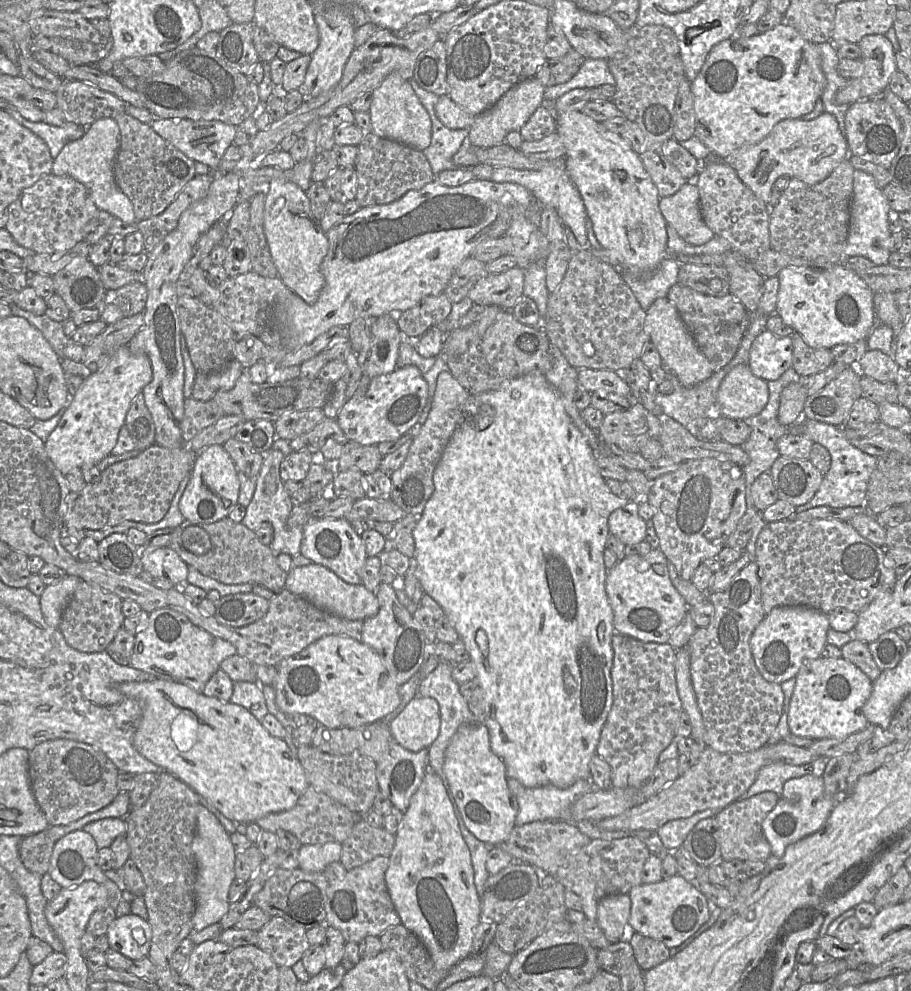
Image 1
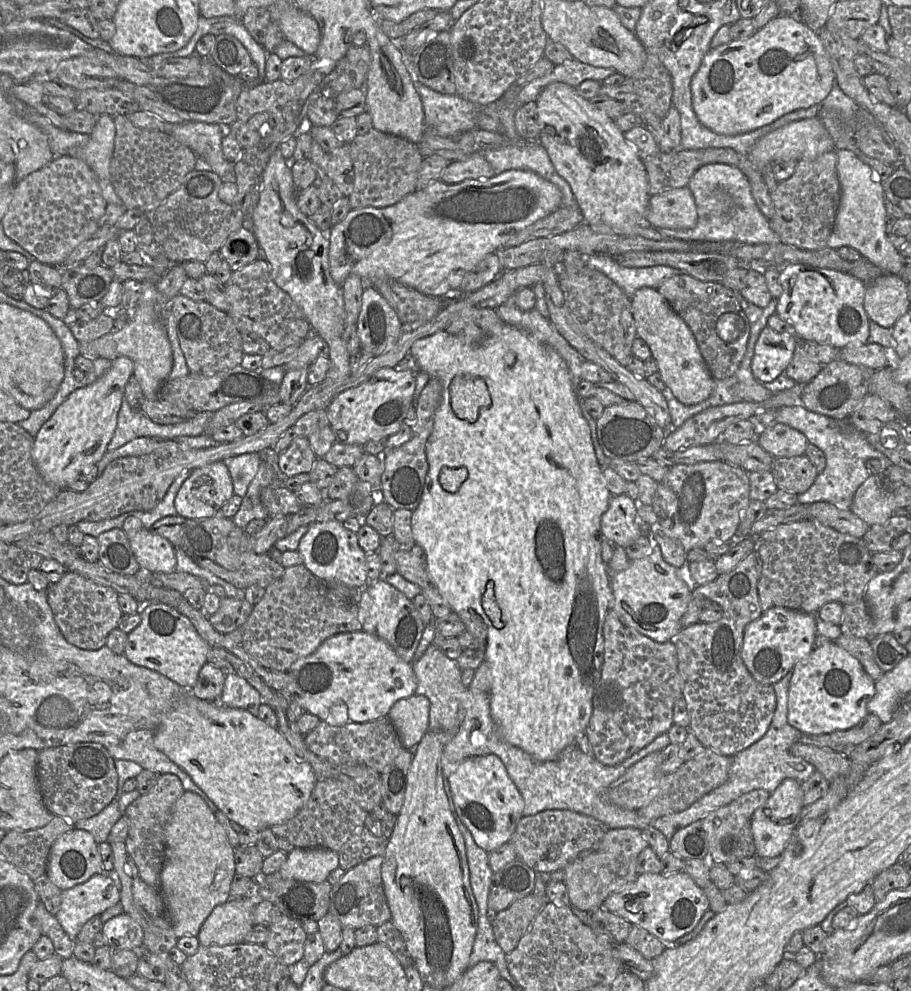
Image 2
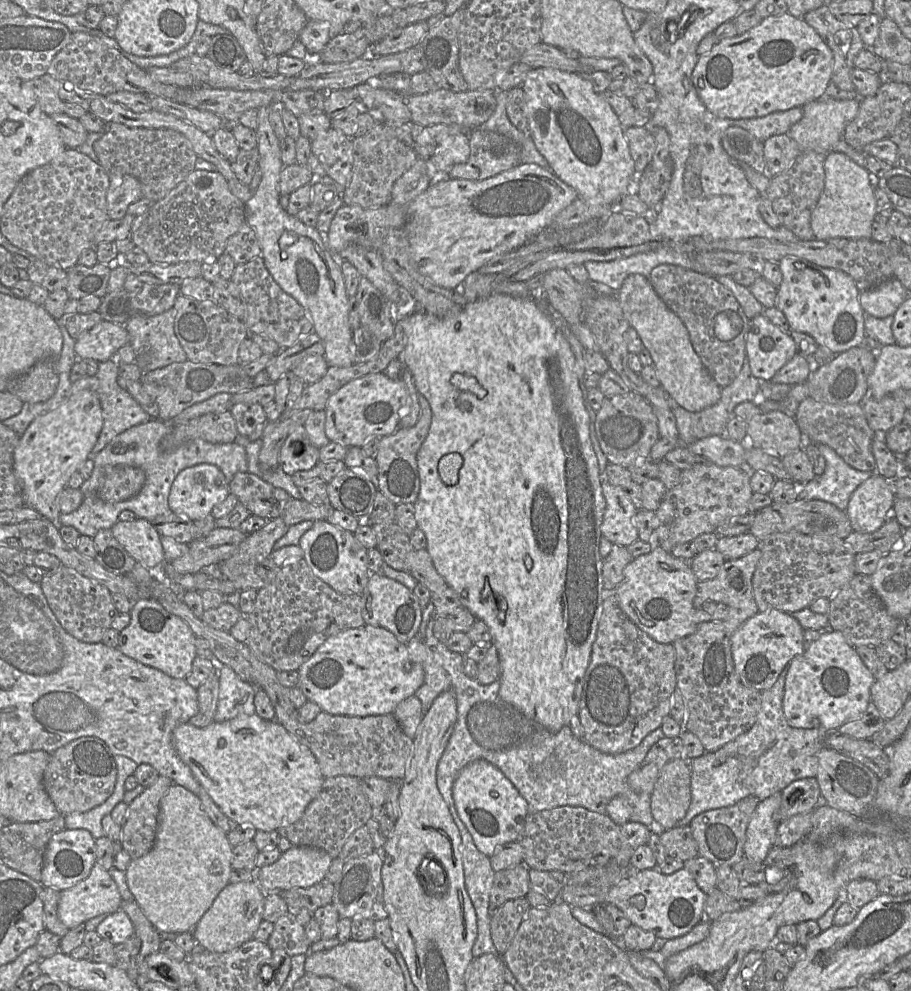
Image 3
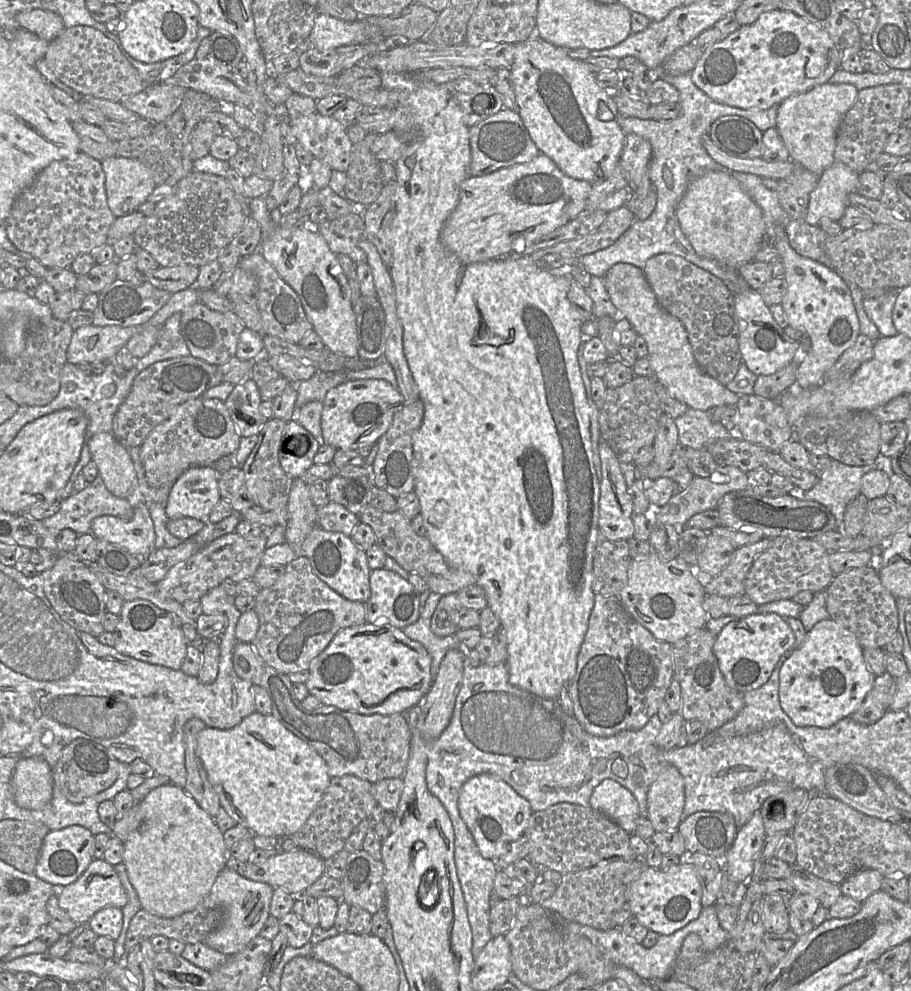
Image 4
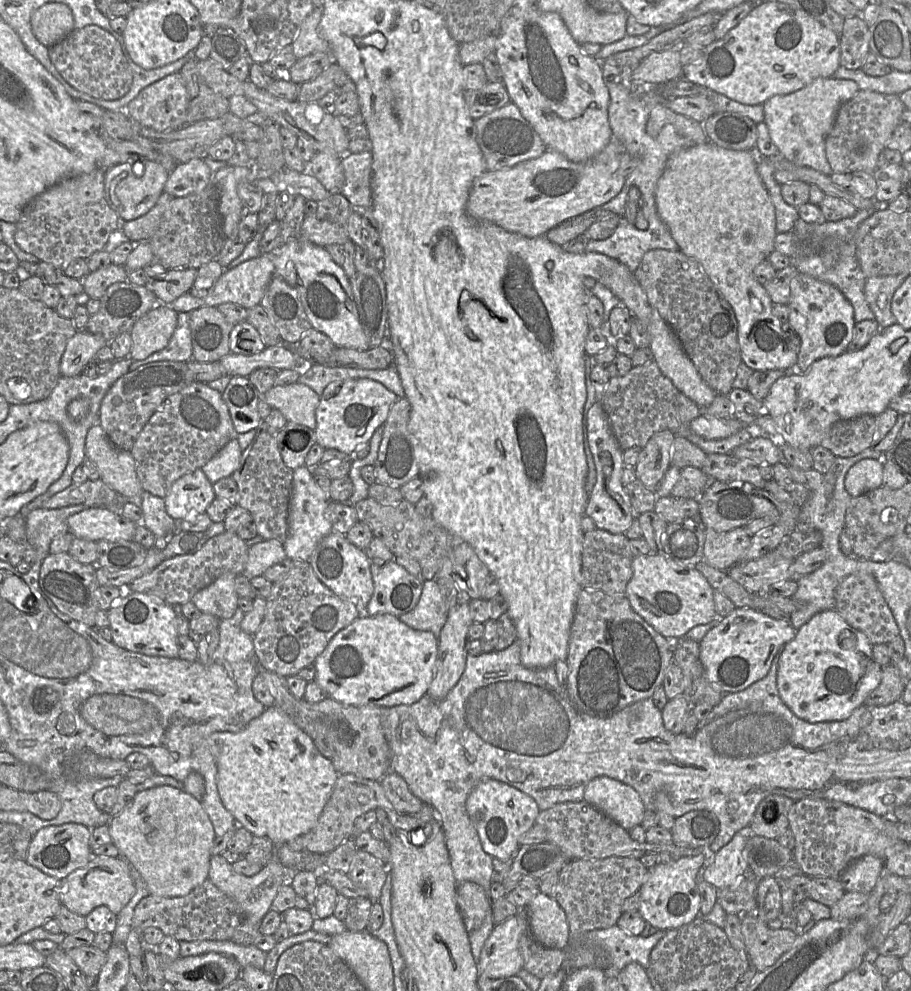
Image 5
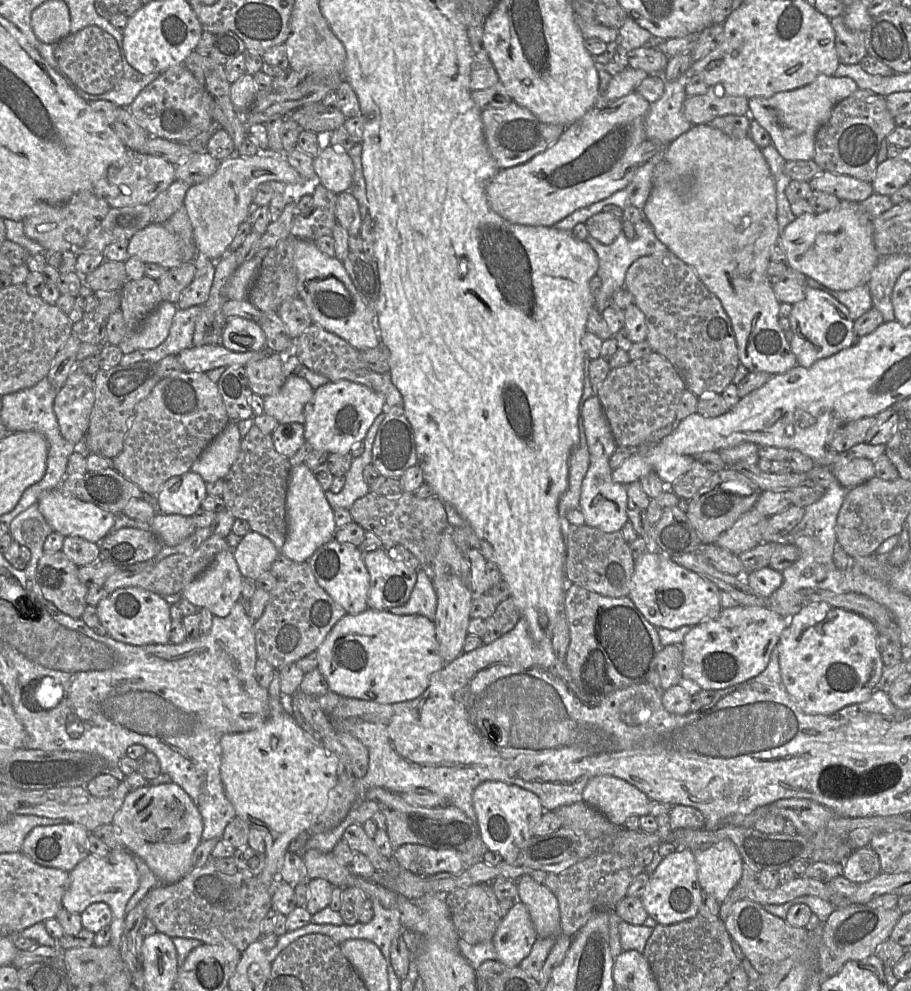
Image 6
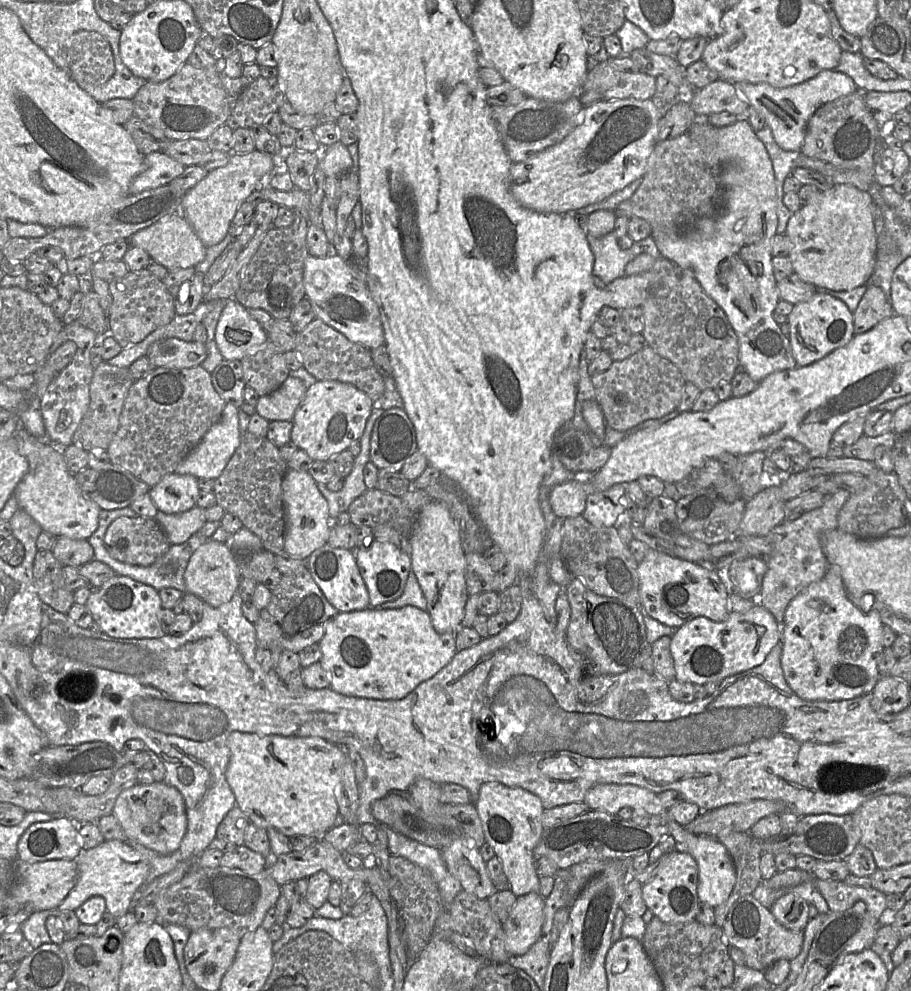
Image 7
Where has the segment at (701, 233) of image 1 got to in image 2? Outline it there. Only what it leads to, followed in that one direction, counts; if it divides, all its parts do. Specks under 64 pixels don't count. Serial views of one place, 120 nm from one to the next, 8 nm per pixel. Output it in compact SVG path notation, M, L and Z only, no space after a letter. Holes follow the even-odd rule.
M685 186L650 196L645 220L656 229L694 228L698 215L690 189Z

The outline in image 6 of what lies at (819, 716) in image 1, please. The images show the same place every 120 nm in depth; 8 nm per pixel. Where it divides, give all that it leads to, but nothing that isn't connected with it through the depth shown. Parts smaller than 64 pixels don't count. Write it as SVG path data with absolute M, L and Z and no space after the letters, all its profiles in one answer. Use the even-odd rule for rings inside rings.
M826 602L804 605L789 620L779 640L779 667L785 690L798 708L811 715L832 715L845 707L866 702L876 690L884 667L876 646L876 625L857 613Z

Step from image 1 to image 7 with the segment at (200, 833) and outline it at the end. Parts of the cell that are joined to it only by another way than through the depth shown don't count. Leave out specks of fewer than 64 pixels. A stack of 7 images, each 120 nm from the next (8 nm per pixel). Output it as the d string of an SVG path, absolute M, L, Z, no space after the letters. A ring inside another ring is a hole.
M162 782L150 785L137 783L117 797L113 814L121 824L127 840L167 855L175 852L187 830L187 816L183 796L173 786Z

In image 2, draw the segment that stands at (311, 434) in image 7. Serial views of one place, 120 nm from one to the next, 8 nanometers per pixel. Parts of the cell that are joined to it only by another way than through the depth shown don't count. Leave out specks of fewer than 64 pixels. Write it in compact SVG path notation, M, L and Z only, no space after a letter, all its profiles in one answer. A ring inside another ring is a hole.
M382 368L359 385L339 393L327 408L336 441L346 445L364 446L370 441L387 439L395 434L412 405L415 386L415 373L411 370Z

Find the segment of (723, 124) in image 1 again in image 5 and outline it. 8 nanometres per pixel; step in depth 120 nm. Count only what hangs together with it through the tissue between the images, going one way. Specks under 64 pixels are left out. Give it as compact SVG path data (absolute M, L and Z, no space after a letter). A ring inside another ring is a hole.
M776 1L755 3L754 9L722 39L703 49L700 59L683 66L684 79L746 105L763 105L775 95L798 91L816 78L830 78L840 67L839 36L804 11Z

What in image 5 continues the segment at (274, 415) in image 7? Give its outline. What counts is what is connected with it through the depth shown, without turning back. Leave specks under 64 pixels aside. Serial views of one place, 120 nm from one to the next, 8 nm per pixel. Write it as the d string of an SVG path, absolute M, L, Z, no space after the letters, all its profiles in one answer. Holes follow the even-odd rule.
M299 382L274 385L262 399L274 409L278 409L287 421L316 428L315 412L320 396L307 385Z

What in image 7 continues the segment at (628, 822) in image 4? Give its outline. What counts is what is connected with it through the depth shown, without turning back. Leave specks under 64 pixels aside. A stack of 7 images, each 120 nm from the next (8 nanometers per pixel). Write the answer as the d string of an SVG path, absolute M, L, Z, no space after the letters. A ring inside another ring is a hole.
M597 784L589 789L584 801L590 810L616 815L623 807L644 809L649 815L659 815L668 827L671 818L656 793L633 784Z

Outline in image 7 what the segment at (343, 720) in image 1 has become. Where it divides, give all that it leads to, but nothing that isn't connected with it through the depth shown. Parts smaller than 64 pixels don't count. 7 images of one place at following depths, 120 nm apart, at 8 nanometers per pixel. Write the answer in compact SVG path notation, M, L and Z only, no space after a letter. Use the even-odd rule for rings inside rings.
M414 606L397 609L368 607L364 610L339 612L328 623L319 642L322 658L319 661L330 681L330 689L363 699L401 700L419 684L432 678L446 667L457 654L455 633L438 633L427 611Z

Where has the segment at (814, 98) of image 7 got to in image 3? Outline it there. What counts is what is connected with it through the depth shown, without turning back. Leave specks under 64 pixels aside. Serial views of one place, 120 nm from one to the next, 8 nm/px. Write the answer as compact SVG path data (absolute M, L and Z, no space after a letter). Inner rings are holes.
M860 99L814 100L805 104L802 118L788 135L802 151L828 154L842 139L846 126L856 117Z

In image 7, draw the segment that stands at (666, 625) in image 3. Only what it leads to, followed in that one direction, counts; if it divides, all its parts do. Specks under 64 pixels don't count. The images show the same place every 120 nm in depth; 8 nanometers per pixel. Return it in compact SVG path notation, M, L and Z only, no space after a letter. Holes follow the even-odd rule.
M648 550L637 567L639 596L644 613L675 629L697 617L724 621L730 612L729 592L716 571L706 564Z

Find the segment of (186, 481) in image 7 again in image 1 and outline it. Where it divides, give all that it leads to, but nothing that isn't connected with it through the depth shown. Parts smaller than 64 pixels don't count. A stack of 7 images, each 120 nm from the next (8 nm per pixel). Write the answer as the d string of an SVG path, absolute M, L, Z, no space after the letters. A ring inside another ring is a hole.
M211 445L198 453L179 509L186 520L214 523L228 517L238 504L239 489L238 470L234 461L223 445Z

